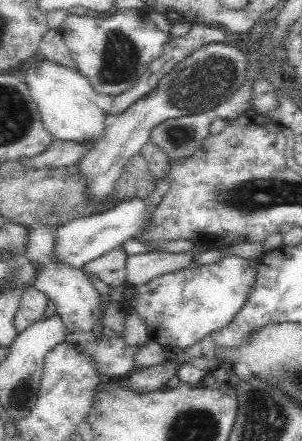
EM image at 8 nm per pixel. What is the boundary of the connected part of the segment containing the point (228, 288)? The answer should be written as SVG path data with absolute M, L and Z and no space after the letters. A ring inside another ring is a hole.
M225 254L224 257L218 258L211 264L198 265L196 268L192 264L184 270L158 276L151 280L150 284L136 288L139 297L136 302L130 304L132 306L130 310L137 311L143 316L149 329L148 340L154 340L162 346L177 346L186 350L205 336L228 326L238 312L244 308L250 296L254 296L256 286L258 286L257 264L258 259L250 260Z

